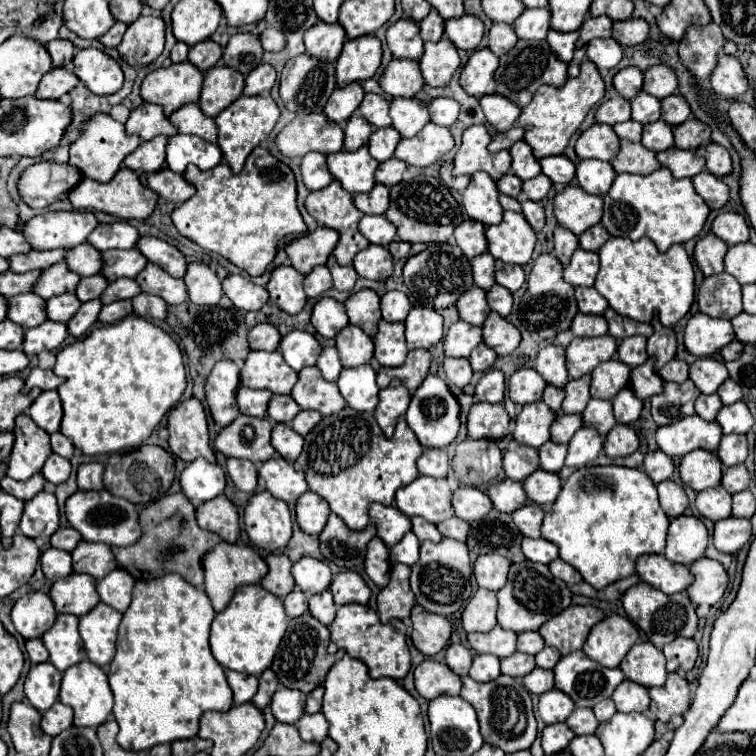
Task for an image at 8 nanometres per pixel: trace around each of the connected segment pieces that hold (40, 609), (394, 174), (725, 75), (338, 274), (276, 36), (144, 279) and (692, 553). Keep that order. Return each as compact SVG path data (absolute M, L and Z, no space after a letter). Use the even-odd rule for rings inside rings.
M36 591L16 601L10 617L16 631L24 639L32 639L32 637L42 637L54 625L56 609L50 595Z
M392 157L392 159L388 159L388 161L384 161L384 163L378 165L374 179L376 179L376 183L384 183L386 187L392 187L392 185L400 183L402 173L406 171L406 167L408 165L404 161Z
M720 51L718 65L710 75L710 85L716 95L736 99L748 89L748 77L736 55L726 55Z
M334 263L330 267L330 273L332 273L334 287L338 291L352 291L354 289L354 283L356 283L356 277L358 277L358 273L354 271L354 267L344 267L344 265Z
M272 27L264 29L264 31L258 35L258 39L260 39L264 51L282 51L282 49L284 49L284 43L286 43L284 35L280 35L280 31L276 31L276 29L272 29Z
M148 263L140 275L136 277L136 281L140 283L140 289L144 293L150 293L150 295L158 295L162 297L168 305L180 305L186 301L186 287L184 287L184 281L182 279L176 279L172 275L168 275L166 271L160 271L160 267Z
M680 515L670 521L668 545L664 549L664 555L672 563L692 565L696 559L704 555L706 545L708 545L708 529L698 517Z

